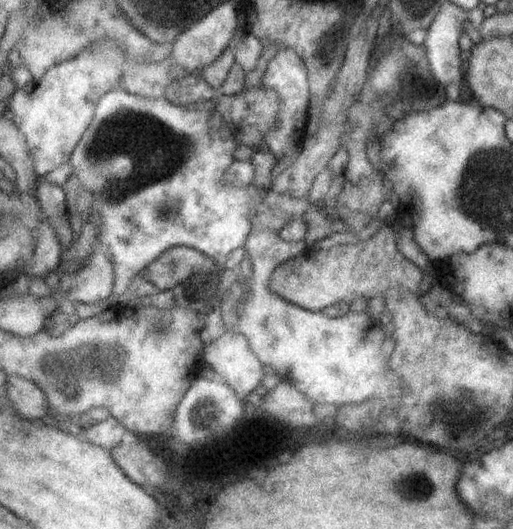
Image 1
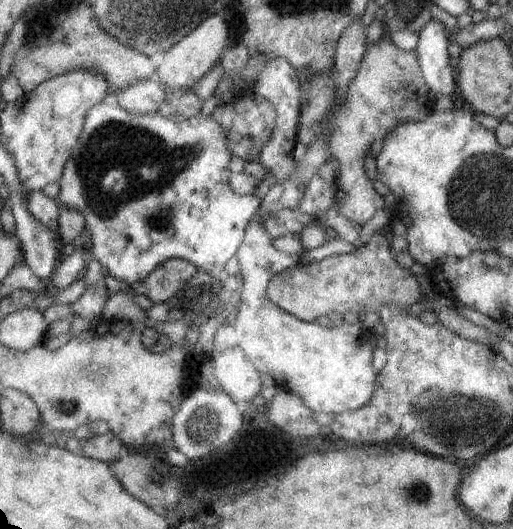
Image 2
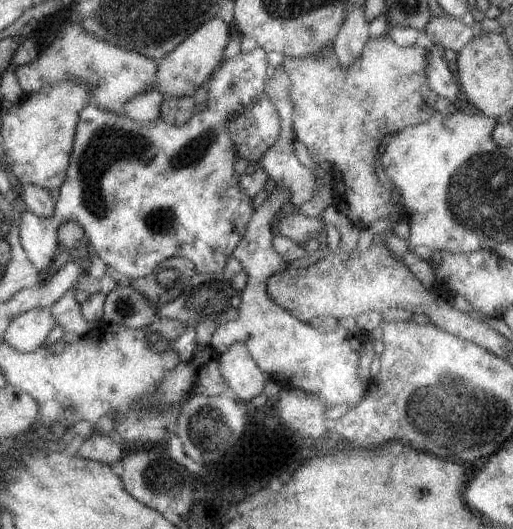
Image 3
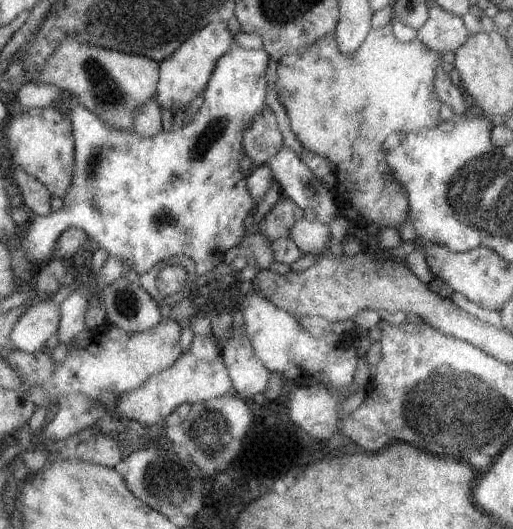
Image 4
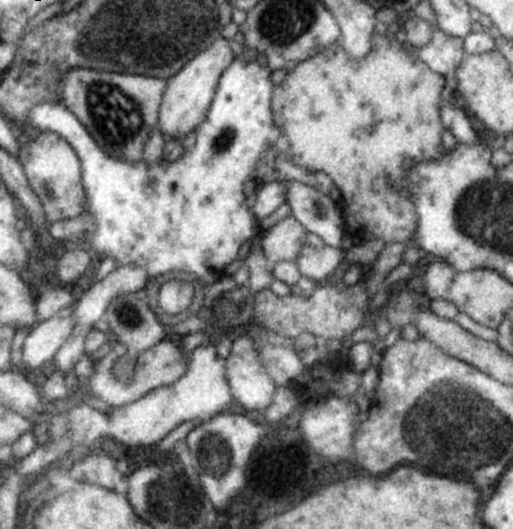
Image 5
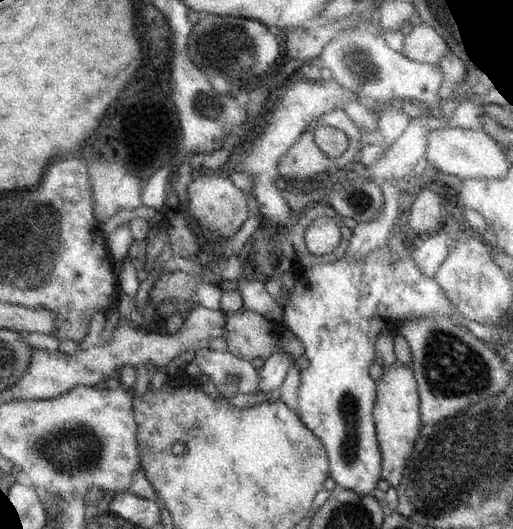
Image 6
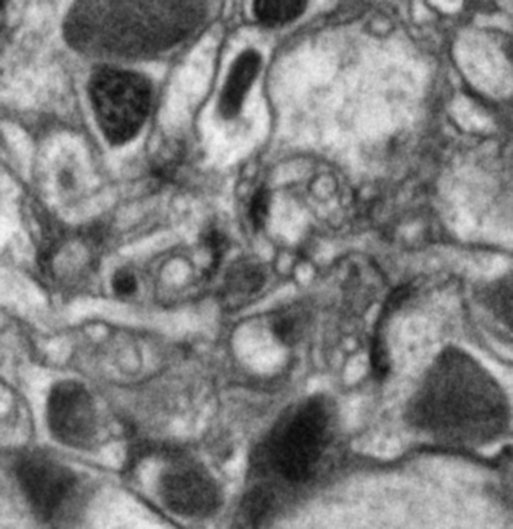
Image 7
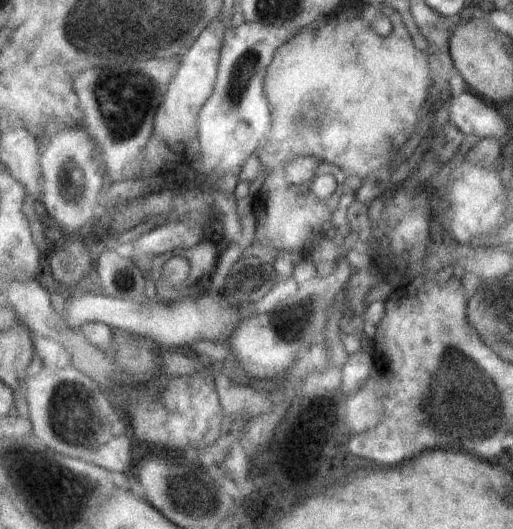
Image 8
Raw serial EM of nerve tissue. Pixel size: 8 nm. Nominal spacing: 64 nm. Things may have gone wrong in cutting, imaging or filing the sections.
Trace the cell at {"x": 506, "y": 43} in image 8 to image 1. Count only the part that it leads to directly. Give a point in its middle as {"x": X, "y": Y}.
{"x": 498, "y": 75}

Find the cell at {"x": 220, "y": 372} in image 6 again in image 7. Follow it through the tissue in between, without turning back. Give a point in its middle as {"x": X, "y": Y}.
{"x": 330, "y": 210}

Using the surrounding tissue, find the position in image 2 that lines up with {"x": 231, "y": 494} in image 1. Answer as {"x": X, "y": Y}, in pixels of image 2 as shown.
{"x": 229, "y": 505}

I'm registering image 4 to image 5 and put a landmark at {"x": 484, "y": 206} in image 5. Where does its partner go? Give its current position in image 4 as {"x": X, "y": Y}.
{"x": 482, "y": 186}

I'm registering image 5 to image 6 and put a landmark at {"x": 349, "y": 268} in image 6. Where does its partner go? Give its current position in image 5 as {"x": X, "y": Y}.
{"x": 167, "y": 252}

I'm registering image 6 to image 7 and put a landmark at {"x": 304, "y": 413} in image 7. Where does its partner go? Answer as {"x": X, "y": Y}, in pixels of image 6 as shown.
{"x": 146, "y": 169}

